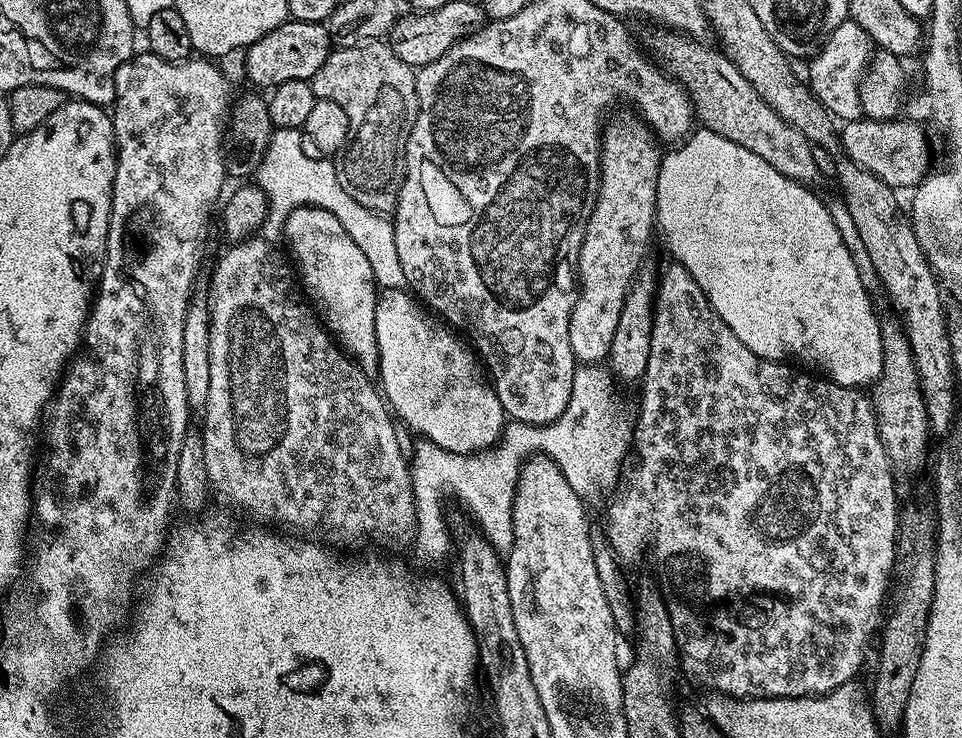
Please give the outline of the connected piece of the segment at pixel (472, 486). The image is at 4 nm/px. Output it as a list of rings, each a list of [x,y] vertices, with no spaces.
[[[580,364],[574,370],[574,382],[570,386],[570,402],[566,410],[552,424],[533,426],[526,422],[509,419],[505,423],[500,439],[491,448],[483,452],[469,454],[451,452],[434,442],[420,438],[415,442],[416,449],[410,452],[410,471],[412,473],[412,489],[416,506],[416,539],[414,549],[420,556],[433,556],[436,560],[444,560],[448,556],[448,547],[452,540],[448,537],[448,524],[444,521],[444,492],[457,496],[464,503],[464,508],[476,519],[479,531],[500,554],[507,553],[512,547],[512,495],[516,493],[516,479],[520,467],[533,454],[549,456],[562,470],[562,474],[570,482],[570,486],[582,498],[587,492],[596,492],[599,488],[608,488],[619,478],[619,468],[624,459],[629,459],[633,447],[634,412],[622,401],[616,400],[616,392],[612,389],[614,376],[607,367],[600,364]]]

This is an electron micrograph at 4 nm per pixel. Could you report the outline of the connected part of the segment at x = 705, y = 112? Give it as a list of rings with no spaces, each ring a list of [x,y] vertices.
[[[663,26],[657,27],[655,30],[657,32],[649,38],[648,45],[646,44],[647,51],[663,65],[668,75],[673,76],[687,90],[688,97],[692,100],[695,119],[703,127],[710,129],[714,134],[722,134],[722,138],[730,138],[730,142],[738,142],[738,146],[746,146],[746,150],[750,150],[750,154],[758,154],[758,158],[770,162],[770,166],[774,166],[774,170],[778,170],[778,174],[782,174],[794,182],[805,186],[816,186],[816,183],[821,183],[822,177],[812,153],[814,145],[802,134],[802,130],[790,126],[790,122],[783,120],[760,97],[758,90],[754,90],[754,86],[750,86],[750,82],[746,82],[746,78],[730,57],[723,51],[715,52],[714,49],[707,48],[699,39],[673,32]]]

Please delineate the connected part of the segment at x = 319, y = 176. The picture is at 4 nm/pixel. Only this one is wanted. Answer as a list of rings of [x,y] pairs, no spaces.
[[[277,128],[273,131],[268,149],[258,162],[260,168],[254,177],[255,183],[266,194],[268,213],[265,225],[273,224],[276,230],[283,229],[284,220],[293,208],[301,208],[309,204],[315,208],[325,208],[342,222],[346,234],[354,238],[354,243],[366,254],[370,262],[370,270],[374,270],[374,278],[381,289],[408,288],[406,274],[402,274],[402,262],[398,262],[398,250],[394,246],[394,226],[387,215],[366,210],[362,202],[354,202],[346,190],[342,190],[342,182],[338,182],[336,164],[331,159],[310,158],[306,150],[302,150],[295,128]]]

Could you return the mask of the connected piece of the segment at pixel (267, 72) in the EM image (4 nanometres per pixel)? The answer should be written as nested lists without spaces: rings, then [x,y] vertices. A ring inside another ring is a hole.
[[[289,19],[248,47],[243,53],[244,72],[250,83],[257,84],[252,85],[257,89],[271,90],[291,80],[311,81],[312,76],[318,74],[318,66],[326,62],[333,50],[334,39],[323,23]]]

